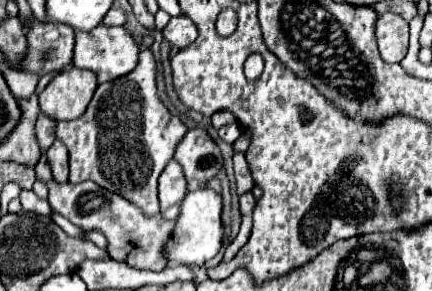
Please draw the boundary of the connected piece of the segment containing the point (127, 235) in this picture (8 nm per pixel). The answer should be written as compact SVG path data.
M45 152L41 154L35 172L37 180L48 183L50 207L80 229L100 231L108 241L106 251L112 255L114 261L126 263L128 267L134 267L134 269L150 269L150 271L162 271L164 267L168 267L168 259L164 257L164 247L174 233L176 221L164 219L162 213L158 213L156 217L148 217L142 209L136 209L136 205L132 205L128 199L116 193L108 193L108 189L102 189L92 181L86 181L80 185L56 183L52 179Z

